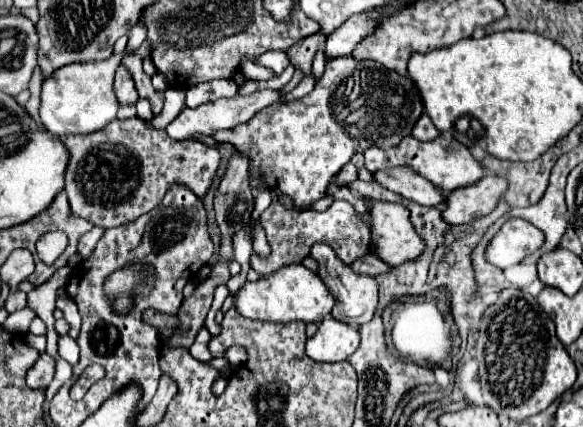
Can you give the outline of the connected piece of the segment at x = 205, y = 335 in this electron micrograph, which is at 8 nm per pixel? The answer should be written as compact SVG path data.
M202 326L202 330L200 330L200 334L196 336L196 340L194 340L194 344L190 346L190 354L196 358L196 360L202 360L202 362L208 362L208 360L212 360L214 356L210 354L210 350L208 350L208 342L210 342L210 332L208 332L208 328L206 326Z

